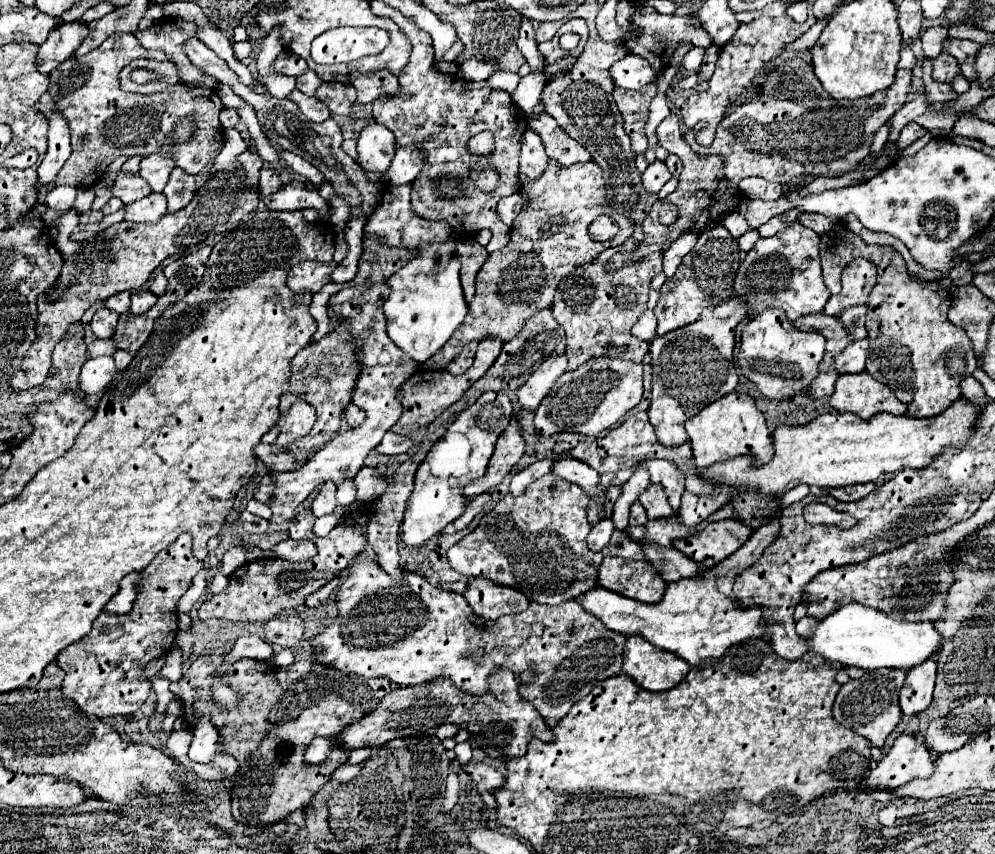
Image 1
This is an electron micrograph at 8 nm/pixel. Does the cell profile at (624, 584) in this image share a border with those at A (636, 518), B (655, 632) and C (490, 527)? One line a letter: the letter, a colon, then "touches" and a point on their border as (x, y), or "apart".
A: apart
B: touches (631, 597)
C: touches (597, 572)

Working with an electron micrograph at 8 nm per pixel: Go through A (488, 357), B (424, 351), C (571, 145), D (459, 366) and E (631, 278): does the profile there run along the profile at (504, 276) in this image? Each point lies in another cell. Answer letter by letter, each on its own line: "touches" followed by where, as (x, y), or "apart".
A: touches (494, 336)
B: touches (449, 338)
C: touches (569, 166)
D: touches (461, 351)
E: touches (556, 289)

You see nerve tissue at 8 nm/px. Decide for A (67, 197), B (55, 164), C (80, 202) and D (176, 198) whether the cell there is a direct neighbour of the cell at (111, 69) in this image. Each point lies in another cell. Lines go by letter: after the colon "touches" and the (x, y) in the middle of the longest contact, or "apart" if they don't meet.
A: touches (67, 185)
B: touches (69, 131)
C: touches (84, 186)
D: touches (185, 171)

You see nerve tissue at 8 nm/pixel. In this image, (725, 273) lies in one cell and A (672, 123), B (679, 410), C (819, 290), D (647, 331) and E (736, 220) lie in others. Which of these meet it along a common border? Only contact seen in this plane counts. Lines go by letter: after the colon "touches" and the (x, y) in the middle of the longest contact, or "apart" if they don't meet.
A: touches (709, 227)
B: touches (695, 320)
C: touches (734, 279)
D: touches (656, 322)
E: touches (729, 231)

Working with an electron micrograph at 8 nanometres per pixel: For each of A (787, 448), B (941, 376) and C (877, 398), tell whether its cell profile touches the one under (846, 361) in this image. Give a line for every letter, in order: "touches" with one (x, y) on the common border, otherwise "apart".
A: apart
B: touches (868, 353)
C: touches (851, 373)

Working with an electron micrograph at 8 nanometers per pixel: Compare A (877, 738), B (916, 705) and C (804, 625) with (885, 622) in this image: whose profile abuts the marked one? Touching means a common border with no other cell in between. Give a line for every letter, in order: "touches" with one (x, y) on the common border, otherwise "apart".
A: touches (887, 668)
B: touches (921, 663)
C: touches (815, 630)

